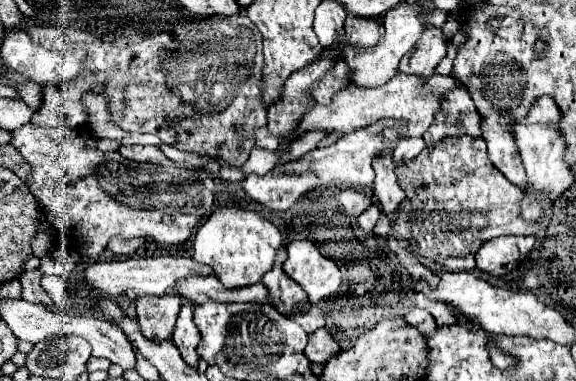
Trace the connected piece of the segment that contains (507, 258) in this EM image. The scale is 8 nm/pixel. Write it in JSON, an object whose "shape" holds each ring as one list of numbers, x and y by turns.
{"shape":[[500,236,488,240,476,252,476,266,494,276,506,276,528,256,536,238,534,236]]}

